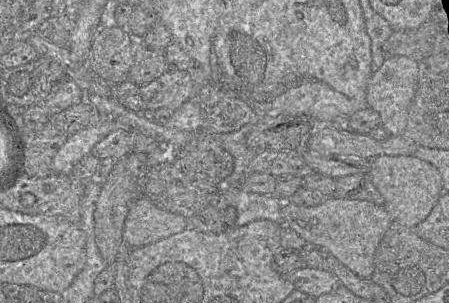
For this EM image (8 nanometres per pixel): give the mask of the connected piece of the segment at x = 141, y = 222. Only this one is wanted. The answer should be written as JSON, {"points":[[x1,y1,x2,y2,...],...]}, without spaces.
{"points":[[145,196,137,197,130,205,124,222,123,242,132,248,157,242,189,227,182,215,159,208]]}

